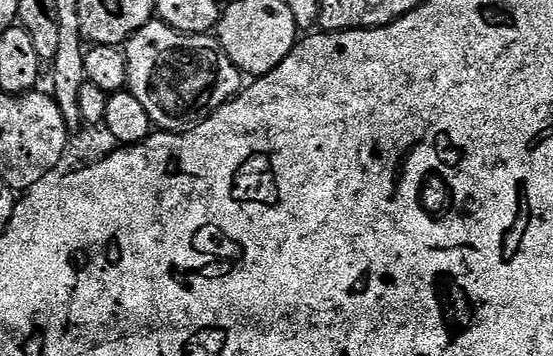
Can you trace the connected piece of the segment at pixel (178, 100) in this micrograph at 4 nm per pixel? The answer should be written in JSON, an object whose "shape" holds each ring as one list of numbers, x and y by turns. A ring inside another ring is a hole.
{"shape":[[154,19,130,37,124,46,128,92,143,103,154,126,166,133,186,133,203,123,216,109,240,94,243,74,213,35,180,33,165,21]]}

